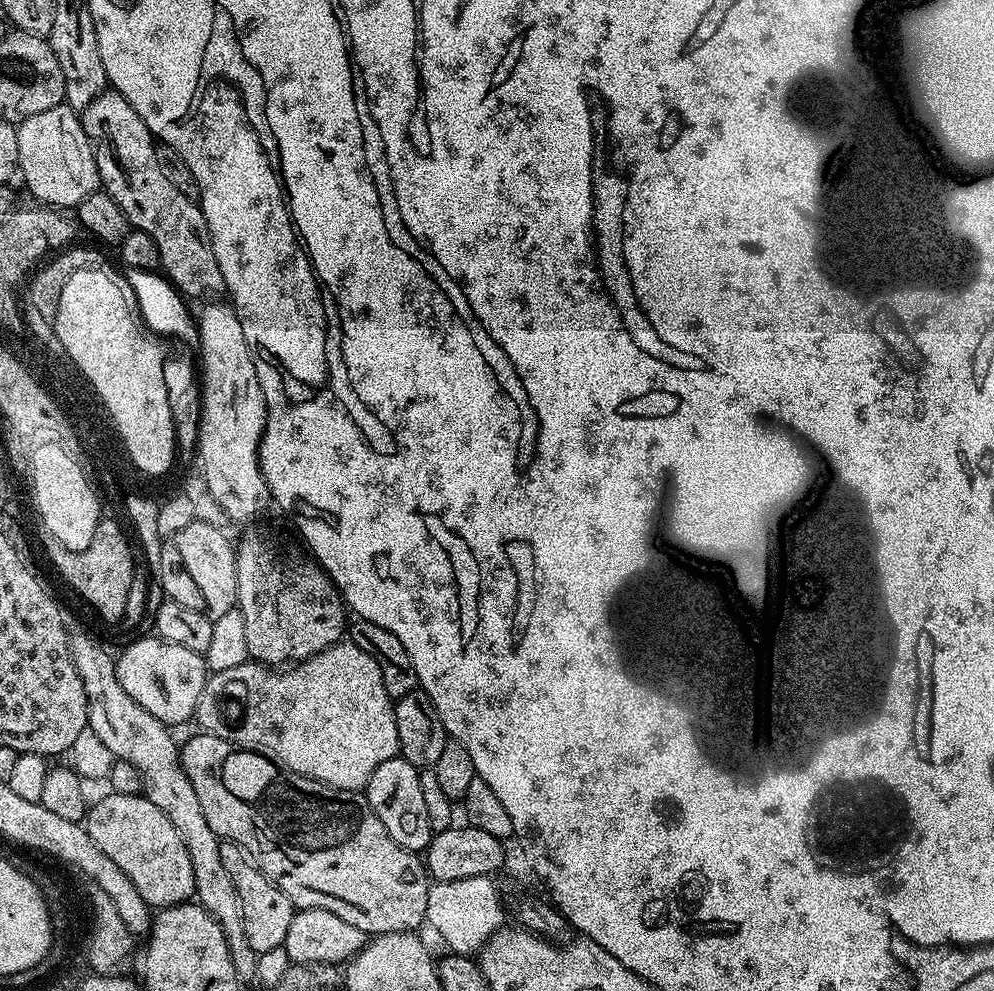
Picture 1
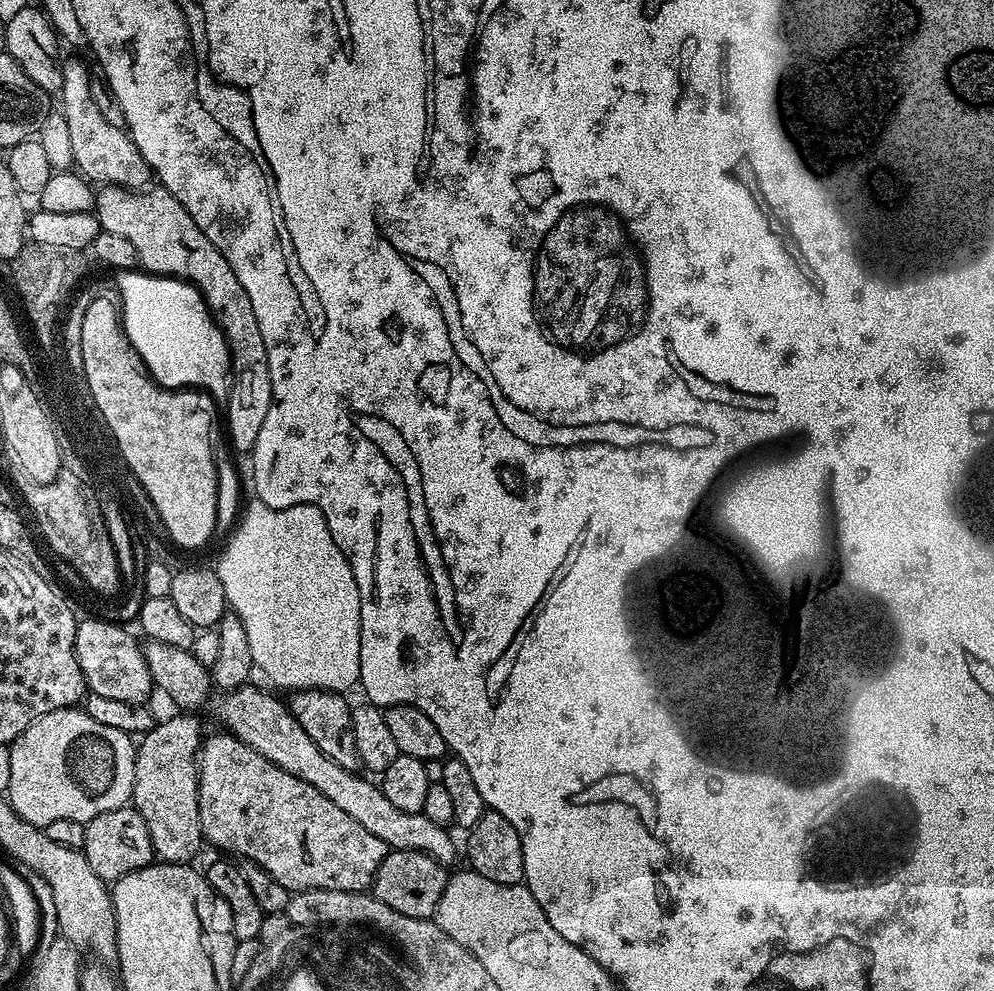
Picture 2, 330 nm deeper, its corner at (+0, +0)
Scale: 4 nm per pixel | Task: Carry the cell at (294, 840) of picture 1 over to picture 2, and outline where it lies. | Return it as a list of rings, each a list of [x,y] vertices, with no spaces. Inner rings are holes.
[[[231,734],[223,735],[212,736],[209,740],[207,737],[201,743],[198,753],[198,771],[200,774],[198,818],[200,819],[201,837],[207,843],[209,840],[214,847],[221,848],[224,851],[221,853],[231,854],[233,857],[241,856],[236,858],[250,864],[257,864],[270,879],[278,882],[278,886],[282,886],[290,894],[293,892],[305,892],[306,890],[368,892],[372,887],[372,881],[376,878],[378,866],[382,866],[384,857],[390,851],[382,842],[382,838],[374,838],[374,834],[370,834],[370,830],[365,830],[364,827],[358,826],[358,822],[354,822],[354,818],[350,818],[350,814],[345,814],[342,810],[338,810],[338,806],[334,806],[334,802],[330,802],[330,798],[326,798],[326,794],[318,794],[318,790],[314,790],[314,786],[310,786],[306,782],[294,778],[294,774],[286,774],[286,770],[274,766],[274,762],[262,758],[262,754],[250,750],[250,746],[243,744],[236,736]]]

